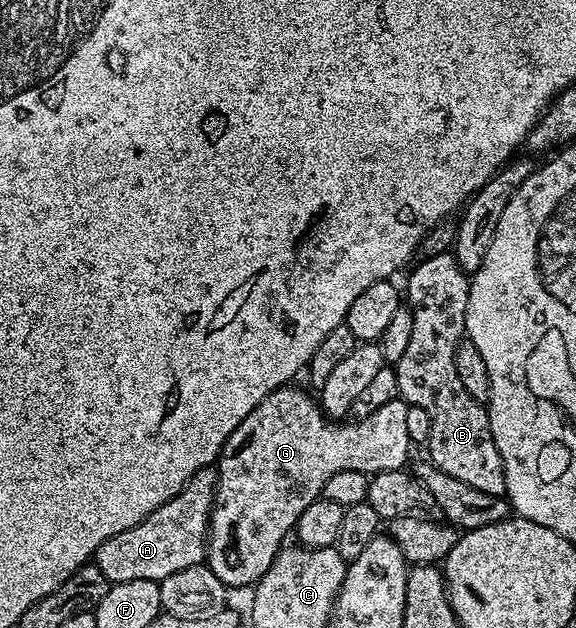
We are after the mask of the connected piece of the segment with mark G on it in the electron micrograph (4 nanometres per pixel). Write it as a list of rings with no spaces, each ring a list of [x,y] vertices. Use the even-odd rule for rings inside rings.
[[[282,387],[271,391],[231,431],[221,456],[215,462],[217,471],[217,500],[209,514],[207,534],[207,564],[226,587],[233,585],[256,586],[257,580],[265,574],[275,555],[286,544],[285,536],[294,532],[297,521],[311,507],[311,503],[322,496],[327,479],[338,471],[359,471],[366,475],[386,473],[406,468],[411,442],[407,435],[407,411],[404,401],[388,401],[383,407],[366,413],[361,421],[337,420],[325,416],[316,396],[308,397],[301,389]]]

